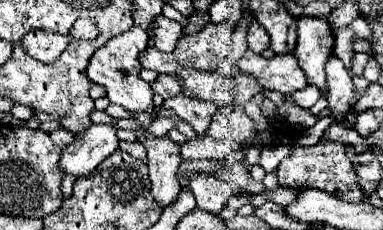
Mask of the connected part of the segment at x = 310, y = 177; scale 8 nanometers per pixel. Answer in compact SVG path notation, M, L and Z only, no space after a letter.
M319 141L313 147L293 145L293 153L287 159L283 159L283 163L279 163L277 175L279 175L279 185L283 185L283 179L303 179L304 188L321 189L321 191L351 203L359 202L363 197L359 183L357 183L353 163L349 161L347 151L341 143Z

